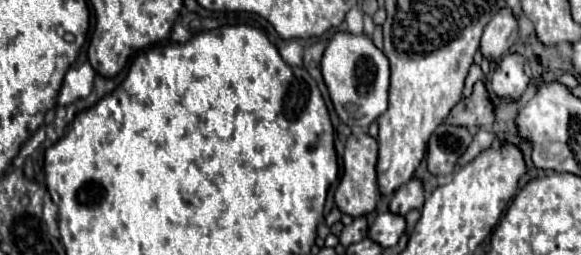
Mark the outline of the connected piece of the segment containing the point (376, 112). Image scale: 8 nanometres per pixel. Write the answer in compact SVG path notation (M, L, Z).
M336 31L322 55L320 69L330 99L334 103L334 109L346 125L368 127L374 119L378 119L386 111L390 67L388 67L388 57L374 45L372 37L364 33L352 35L346 31Z

